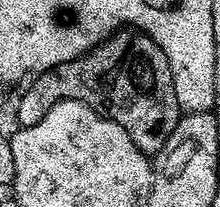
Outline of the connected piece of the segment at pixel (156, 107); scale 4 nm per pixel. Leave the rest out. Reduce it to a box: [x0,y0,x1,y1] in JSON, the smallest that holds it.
[17,30,183,154]

